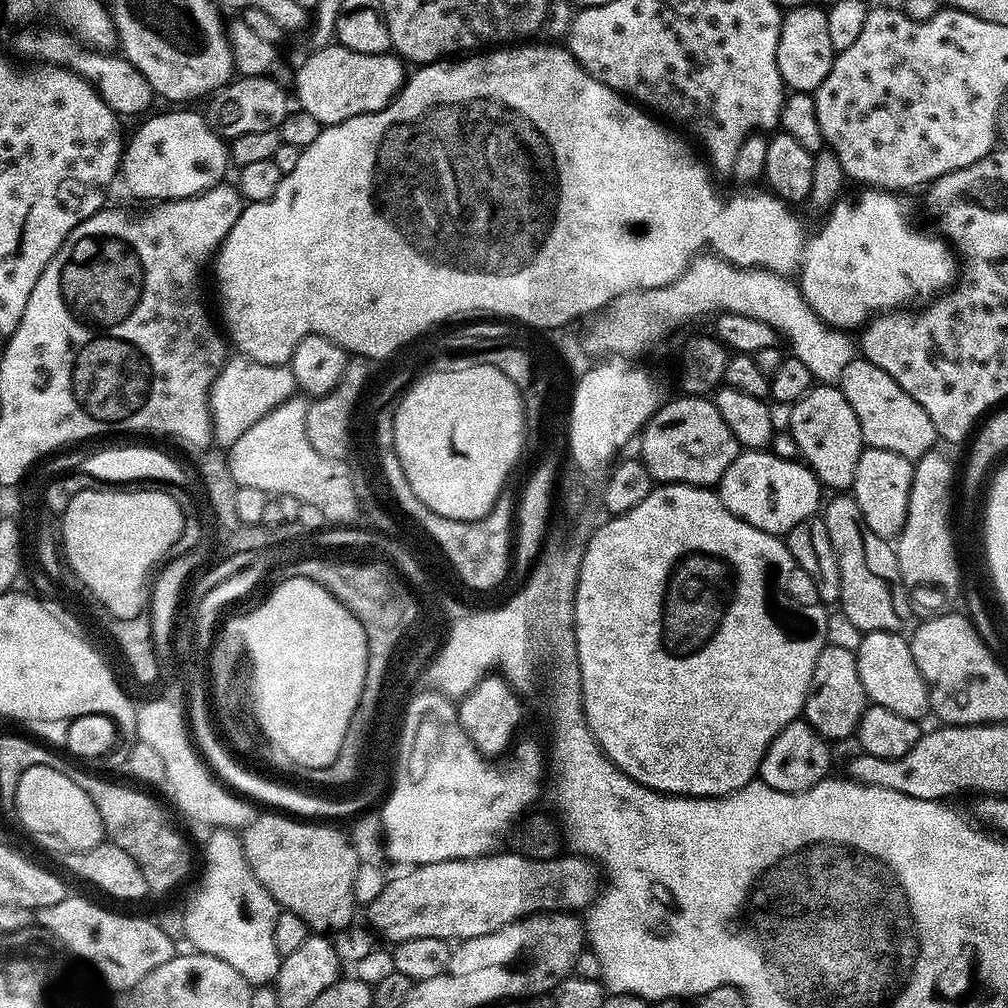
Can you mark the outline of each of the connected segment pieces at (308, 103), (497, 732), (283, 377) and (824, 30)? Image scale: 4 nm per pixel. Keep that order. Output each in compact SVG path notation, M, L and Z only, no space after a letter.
M333 42L327 48L306 56L304 65L296 72L294 100L300 103L297 105L303 112L313 116L321 126L340 124L355 116L382 110L400 93L406 79L405 65L395 54L358 54Z
M497 673L486 674L477 681L474 690L461 697L456 711L457 731L466 735L469 743L484 759L503 757L513 745L514 732L522 718L522 708L511 684Z
M239 354L229 357L219 372L218 378L213 382L211 394L208 396L208 407L212 414L213 443L222 450L232 448L234 442L246 430L254 426L254 422L260 421L270 410L288 400L295 393L295 390L296 383L293 380L293 372L289 365L257 365Z
M805 2L800 8L787 9L783 17L778 38L778 70L784 79L785 89L815 93L826 74L830 74L834 59L827 11L823 7L815 8L812 2Z

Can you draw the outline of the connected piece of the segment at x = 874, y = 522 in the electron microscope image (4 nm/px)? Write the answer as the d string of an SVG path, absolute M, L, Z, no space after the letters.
M865 447L858 458L850 494L858 502L858 510L862 510L864 525L883 540L891 541L899 537L900 531L904 528L913 467L913 461L902 458L902 454L894 454L890 450Z

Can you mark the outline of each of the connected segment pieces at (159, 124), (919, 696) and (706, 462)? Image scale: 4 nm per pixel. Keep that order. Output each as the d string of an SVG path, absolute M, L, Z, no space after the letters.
M162 112L158 116L149 115L143 121L144 125L137 130L132 136L132 141L127 141L126 147L122 152L122 180L124 176L124 184L128 187L128 192L132 196L137 196L140 200L148 200L147 202L159 202L161 200L182 200L196 196L200 192L205 192L207 188L212 188L215 184L221 183L225 179L224 171L230 168L230 148L227 143L218 135L213 132L208 126L207 119L203 115L200 116L196 112Z
M887 632L865 635L855 656L858 678L872 704L894 710L894 714L900 714L902 718L923 721L923 712L929 711L928 688L921 681L918 670L912 666L912 645L903 635Z
M683 394L677 395L677 400L661 403L661 406L655 414L653 414L651 420L648 421L642 435L639 437L638 445L640 444L640 453L638 453L639 459L646 466L646 470L649 475L652 476L653 481L660 484L694 484L698 488L707 488L709 486L719 485L722 474L726 474L726 470L730 466L730 462L734 462L737 456L740 455L742 449L740 443L730 434L730 430L724 422L722 422L722 416L718 414L715 403L711 399L702 396L685 396Z

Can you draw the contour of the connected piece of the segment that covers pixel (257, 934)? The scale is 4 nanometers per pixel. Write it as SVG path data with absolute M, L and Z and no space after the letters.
M216 830L211 833L208 845L204 848L204 860L208 865L204 868L204 881L200 884L200 893L183 909L185 918L185 934L187 943L192 943L197 953L213 956L226 966L234 966L242 978L246 978L253 986L271 985L280 969L281 957L274 950L274 922L278 905L276 900L260 885L258 878L250 870L246 862L243 839L235 831Z

